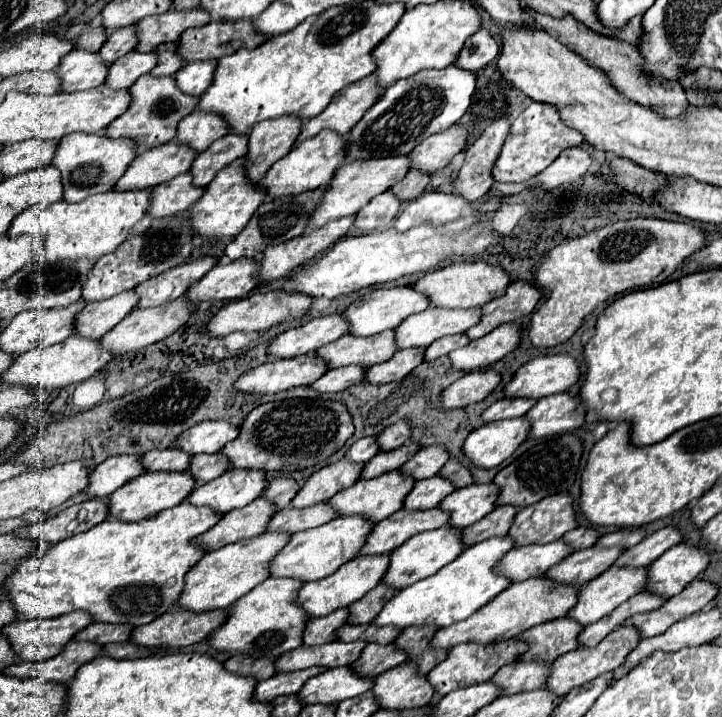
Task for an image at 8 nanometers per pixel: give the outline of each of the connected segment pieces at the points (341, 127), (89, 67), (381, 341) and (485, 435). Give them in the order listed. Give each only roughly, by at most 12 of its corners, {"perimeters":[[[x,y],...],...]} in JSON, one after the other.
{"perimeters":[[[374,75],[304,121],[294,145],[332,129],[346,135],[380,95]],[[70,51],[56,67],[60,91],[96,89],[108,67],[90,51]],[[392,331],[342,335],[316,355],[328,369],[370,367],[396,353]],[[524,417],[486,423],[462,453],[476,467],[498,467],[526,441]]]}

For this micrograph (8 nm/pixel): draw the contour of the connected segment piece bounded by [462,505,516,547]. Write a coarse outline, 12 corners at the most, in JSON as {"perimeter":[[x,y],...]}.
{"perimeter":[[496,507],[478,523],[462,529],[466,547],[504,537],[516,509]]}

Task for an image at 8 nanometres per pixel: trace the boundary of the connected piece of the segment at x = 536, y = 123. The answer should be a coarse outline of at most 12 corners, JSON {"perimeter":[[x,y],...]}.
{"perimeter":[[532,101],[510,125],[494,179],[542,173],[582,135],[548,103]]}

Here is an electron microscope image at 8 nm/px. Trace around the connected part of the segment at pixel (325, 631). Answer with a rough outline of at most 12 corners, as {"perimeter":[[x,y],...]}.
{"perimeter":[[348,609],[310,619],[302,645],[334,641],[334,631],[346,623]]}

